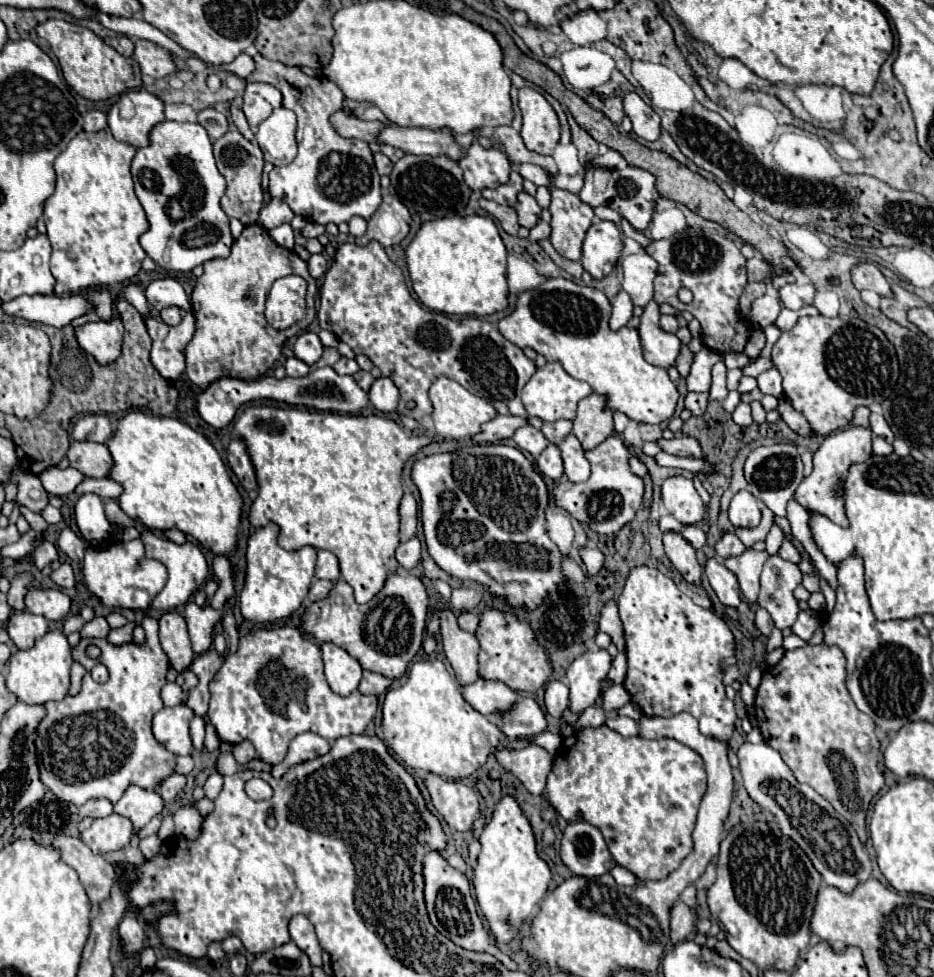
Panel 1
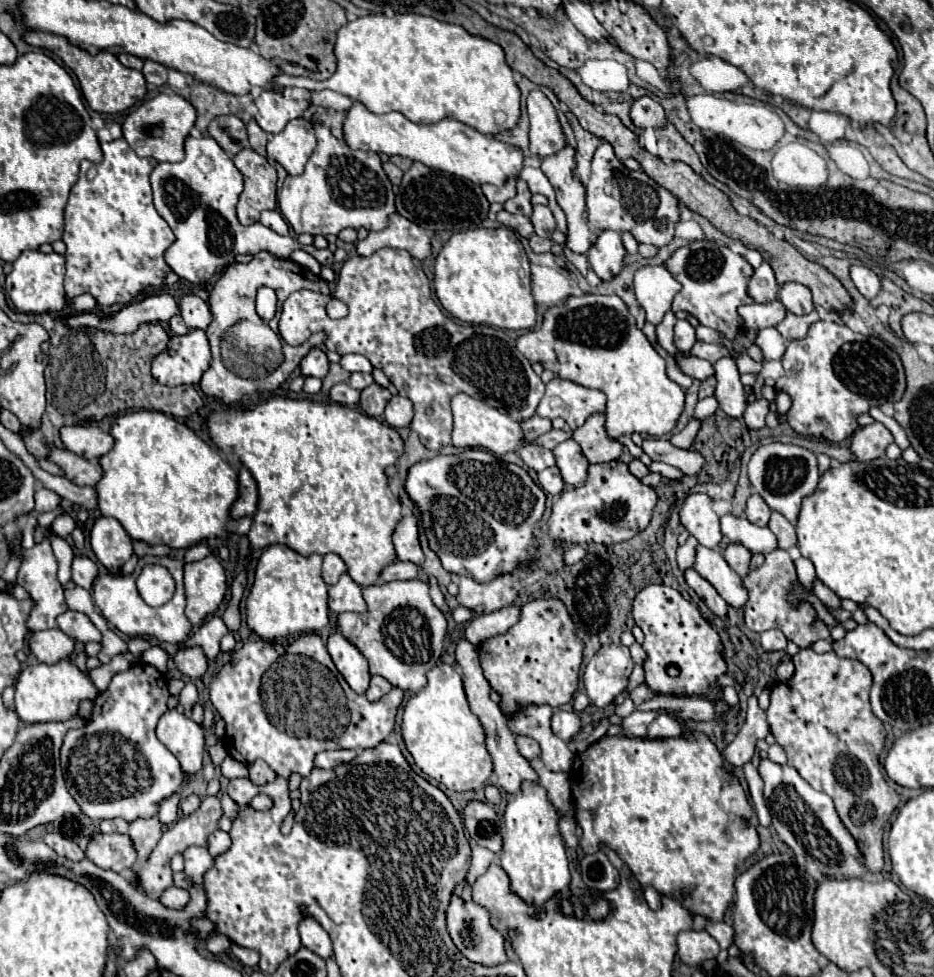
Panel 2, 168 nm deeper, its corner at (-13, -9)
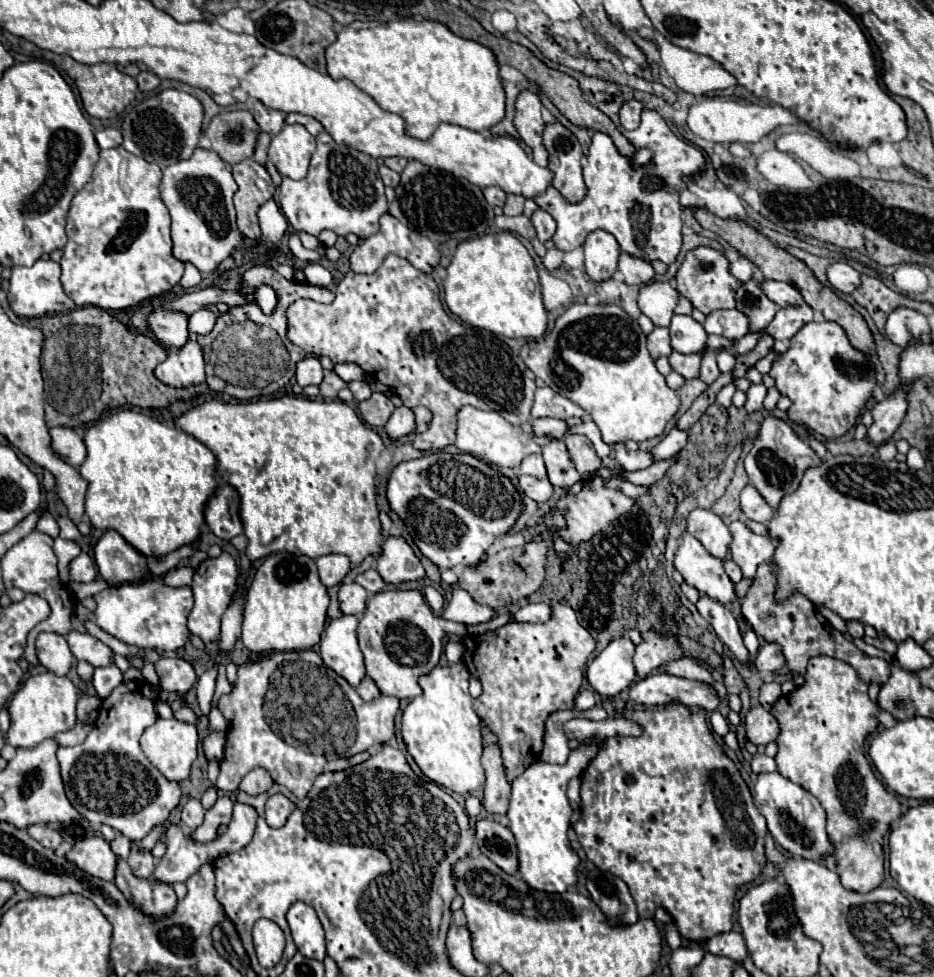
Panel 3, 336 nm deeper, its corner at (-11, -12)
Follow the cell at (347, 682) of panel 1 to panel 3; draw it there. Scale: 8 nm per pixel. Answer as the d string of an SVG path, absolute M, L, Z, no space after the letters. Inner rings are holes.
M341 616L331 620L321 636L319 654L329 668L357 688L365 678L363 654L357 644L357 618Z

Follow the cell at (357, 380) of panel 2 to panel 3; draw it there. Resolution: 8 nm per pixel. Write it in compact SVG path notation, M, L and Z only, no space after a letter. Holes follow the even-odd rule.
M355 380L355 382L349 382L349 390L353 392L355 400L361 402L361 400L367 400L371 396L371 388L365 380Z

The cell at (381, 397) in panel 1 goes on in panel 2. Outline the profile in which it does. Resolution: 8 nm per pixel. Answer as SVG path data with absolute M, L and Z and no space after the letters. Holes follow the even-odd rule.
M401 395L391 397L391 401L385 407L385 421L393 429L401 429L401 427L409 427L411 419L413 419L413 403Z

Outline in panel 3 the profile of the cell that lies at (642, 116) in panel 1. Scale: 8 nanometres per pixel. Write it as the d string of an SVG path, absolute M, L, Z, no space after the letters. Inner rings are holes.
M629 100L621 106L619 110L619 118L621 118L621 124L625 130L635 130L639 126L639 116L643 112L643 104L637 102L637 100Z

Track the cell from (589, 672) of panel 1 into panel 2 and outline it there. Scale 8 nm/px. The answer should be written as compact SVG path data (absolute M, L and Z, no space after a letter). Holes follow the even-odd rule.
M603 645L583 673L583 683L591 703L597 707L611 705L613 699L625 691L633 667L635 663L625 645Z

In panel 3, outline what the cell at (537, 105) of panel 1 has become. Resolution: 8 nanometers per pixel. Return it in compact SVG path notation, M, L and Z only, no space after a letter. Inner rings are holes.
M521 92L515 102L515 128L521 140L533 150L533 160L547 166L547 150L543 146L545 122L541 118L541 100L533 92Z

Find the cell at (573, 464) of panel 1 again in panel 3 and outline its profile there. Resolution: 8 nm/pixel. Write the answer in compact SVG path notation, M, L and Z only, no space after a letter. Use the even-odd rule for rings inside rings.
M553 440L551 444L543 446L543 460L547 466L547 476L553 486L569 488L571 484L581 480L569 450L561 440Z

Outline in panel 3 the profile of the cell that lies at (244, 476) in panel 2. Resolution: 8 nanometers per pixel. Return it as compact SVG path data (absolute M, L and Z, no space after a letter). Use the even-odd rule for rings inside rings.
M219 482L217 494L213 494L205 508L205 522L213 530L215 536L223 540L231 540L243 532L241 516L239 516L239 494L227 484Z

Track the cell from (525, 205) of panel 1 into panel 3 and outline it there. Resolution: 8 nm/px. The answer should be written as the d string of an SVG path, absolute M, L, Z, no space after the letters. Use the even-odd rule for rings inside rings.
M539 208L539 210L531 216L531 222L533 222L533 226L535 226L535 230L537 230L537 238L539 238L541 242L547 242L547 240L553 238L553 234L555 234L555 220L551 218L551 214L547 214L545 210Z

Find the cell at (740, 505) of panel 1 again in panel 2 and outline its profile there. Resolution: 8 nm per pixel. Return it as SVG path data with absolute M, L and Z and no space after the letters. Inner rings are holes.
M751 493L751 497L747 499L747 509L745 509L745 517L759 525L759 527L765 527L769 523L769 517L771 517L771 509L767 507L767 503L761 499L759 493Z

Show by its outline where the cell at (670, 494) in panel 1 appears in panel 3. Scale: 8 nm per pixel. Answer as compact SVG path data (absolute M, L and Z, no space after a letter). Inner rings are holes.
M695 508L687 518L687 532L695 536L707 552L721 560L725 558L731 542L731 532L715 512Z

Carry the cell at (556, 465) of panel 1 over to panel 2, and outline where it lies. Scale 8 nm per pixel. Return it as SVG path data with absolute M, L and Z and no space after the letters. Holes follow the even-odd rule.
M549 467L541 473L537 473L539 477L539 487L545 491L545 493L551 493L551 495L559 495L563 491L563 481L561 481L561 475L559 475L559 469L557 467Z

